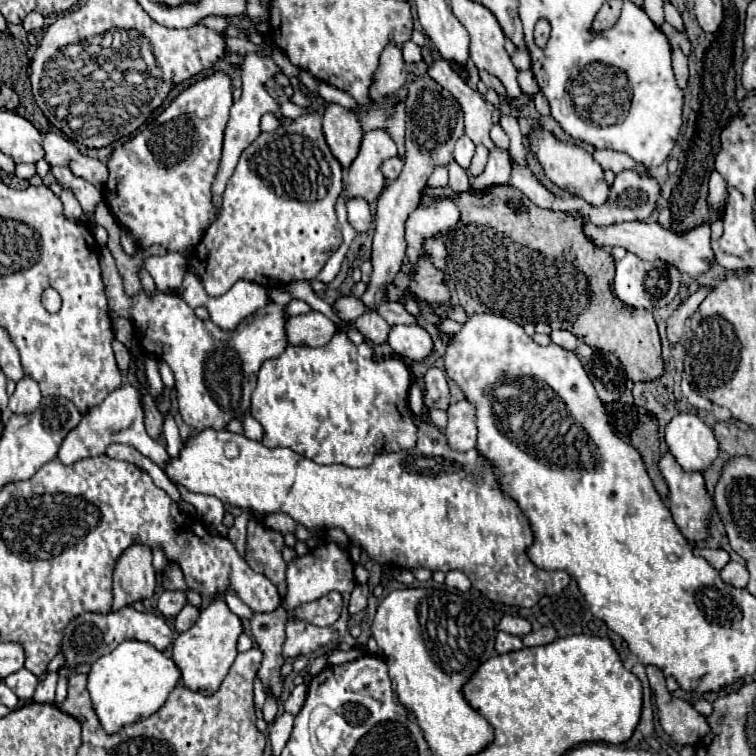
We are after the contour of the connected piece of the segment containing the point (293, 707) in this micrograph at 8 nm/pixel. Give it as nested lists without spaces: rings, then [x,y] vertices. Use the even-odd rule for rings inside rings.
[[[298,685],[298,687],[290,693],[290,697],[286,699],[286,703],[284,703],[284,711],[286,711],[286,713],[292,713],[292,715],[296,715],[296,713],[302,709],[302,705],[304,705],[306,691],[308,691],[308,687],[306,687],[306,685]]]

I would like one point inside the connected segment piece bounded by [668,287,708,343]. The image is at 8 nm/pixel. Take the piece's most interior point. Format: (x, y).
(676, 323)

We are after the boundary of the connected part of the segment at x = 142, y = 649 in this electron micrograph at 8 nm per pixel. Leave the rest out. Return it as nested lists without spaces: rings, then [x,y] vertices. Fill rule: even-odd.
[[[124,641],[112,653],[92,663],[88,673],[88,691],[104,731],[114,733],[124,725],[136,723],[156,713],[180,679],[182,673],[178,665],[154,645],[142,641]]]

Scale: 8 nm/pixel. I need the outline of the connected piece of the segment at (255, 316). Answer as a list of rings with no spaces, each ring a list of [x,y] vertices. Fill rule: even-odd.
[[[102,249],[100,267],[102,267],[102,281],[106,287],[110,317],[126,317],[132,323],[144,351],[150,353],[152,357],[164,359],[170,365],[174,377],[176,377],[176,397],[178,397],[178,407],[180,407],[182,419],[190,427],[194,427],[196,431],[204,431],[204,429],[224,429],[230,419],[244,417],[250,409],[250,397],[252,397],[252,391],[256,387],[256,375],[258,375],[262,363],[266,359],[282,355],[282,351],[288,345],[288,339],[286,339],[286,319],[288,319],[286,305],[278,305],[278,303],[270,301],[266,307],[262,307],[256,313],[252,313],[250,317],[242,319],[236,329],[224,331],[224,329],[216,327],[210,319],[208,321],[198,319],[180,295],[160,293],[158,289],[154,291],[154,295],[148,295],[146,291],[140,291],[134,297],[128,295],[124,291],[122,275],[118,273],[116,261],[108,249]]]

